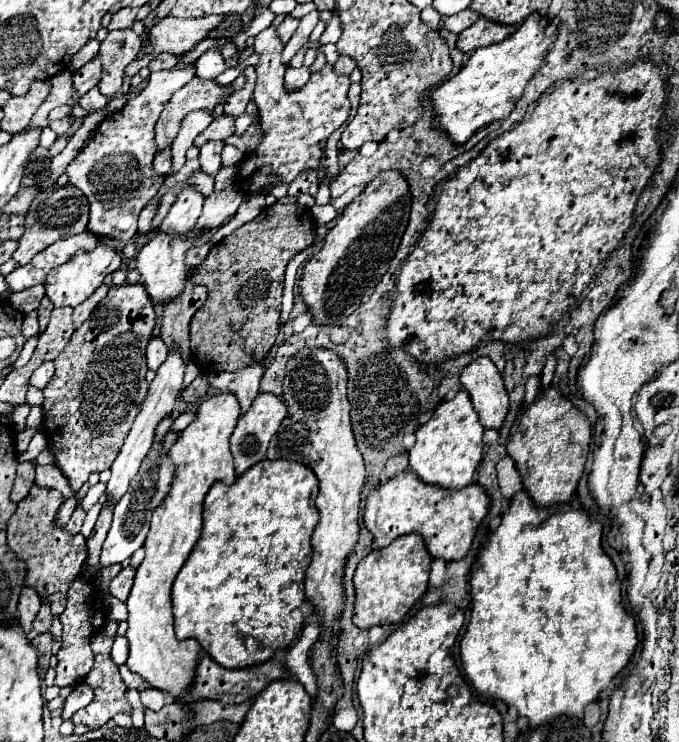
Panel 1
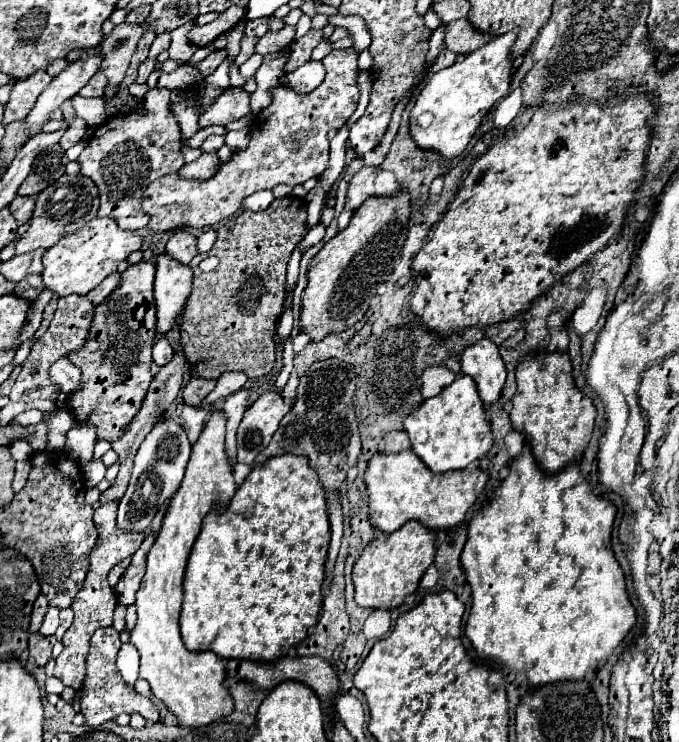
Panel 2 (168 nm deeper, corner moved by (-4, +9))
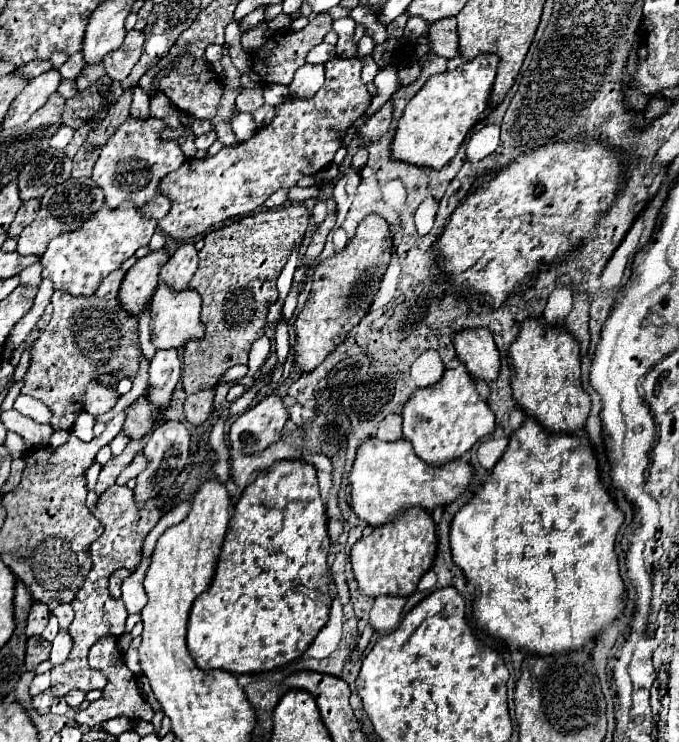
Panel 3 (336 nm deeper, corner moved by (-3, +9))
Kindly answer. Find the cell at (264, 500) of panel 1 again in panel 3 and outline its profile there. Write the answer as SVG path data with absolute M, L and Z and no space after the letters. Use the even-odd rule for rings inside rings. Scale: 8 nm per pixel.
M279 460L269 470L259 472L255 482L251 482L243 490L239 502L233 508L233 516L231 516L229 528L225 532L225 540L223 540L223 546L221 546L221 554L219 554L219 560L217 560L217 566L215 566L211 586L191 606L189 624L187 624L187 648L189 648L195 664L201 670L219 668L219 670L233 672L233 674L249 674L249 672L273 670L273 668L283 666L283 664L295 660L297 656L301 656L329 618L329 608L331 608L331 600L329 600L329 594L327 594L327 584L329 584L327 554L329 554L329 546L331 546L331 538L327 534L327 516L325 516L325 506L319 498L315 466L311 466L303 460Z

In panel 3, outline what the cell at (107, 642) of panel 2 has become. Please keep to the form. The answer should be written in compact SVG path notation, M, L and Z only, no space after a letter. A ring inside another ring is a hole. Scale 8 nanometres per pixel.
M103 636L99 638L99 642L95 642L89 650L89 666L93 670L99 670L107 676L107 686L103 688L103 694L99 700L91 702L85 710L79 710L75 720L81 724L81 726L97 726L105 720L111 720L111 718L117 718L117 716L125 716L129 720L151 720L153 718L153 708L149 702L145 702L145 698L139 694L137 690L137 680L135 680L135 674L125 666L123 662L123 654L121 650L117 648L117 638L115 636Z

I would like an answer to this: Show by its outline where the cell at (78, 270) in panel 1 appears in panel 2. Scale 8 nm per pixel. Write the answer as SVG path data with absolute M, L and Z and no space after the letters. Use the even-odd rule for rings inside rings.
M94 218L86 222L78 232L60 238L52 248L44 252L44 284L58 296L80 294L86 296L108 274L116 272L116 266L126 260L134 250L142 248L142 236L130 230L120 230L114 218Z

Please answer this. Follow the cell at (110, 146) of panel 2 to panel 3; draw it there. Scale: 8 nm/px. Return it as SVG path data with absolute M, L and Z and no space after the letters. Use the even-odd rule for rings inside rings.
M127 118L103 144L99 158L95 160L91 180L103 188L105 192L105 204L115 208L123 200L135 202L135 208L145 216L153 220L161 220L171 204L169 198L161 196L157 192L157 184L163 176L177 170L185 162L185 154L177 140L163 140L161 132L167 128L167 124L161 118Z

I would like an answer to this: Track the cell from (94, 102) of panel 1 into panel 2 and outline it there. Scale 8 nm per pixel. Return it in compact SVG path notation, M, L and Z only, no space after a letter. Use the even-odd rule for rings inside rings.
M96 72L78 94L86 98L96 98L96 96L104 96L104 88L106 88L106 76L104 72Z

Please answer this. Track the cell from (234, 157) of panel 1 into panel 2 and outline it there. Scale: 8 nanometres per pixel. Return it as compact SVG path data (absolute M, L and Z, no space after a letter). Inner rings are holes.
M248 128L238 130L238 132L228 132L228 134L226 134L226 144L228 144L232 150L242 150L244 146L248 146L248 140L250 140Z

